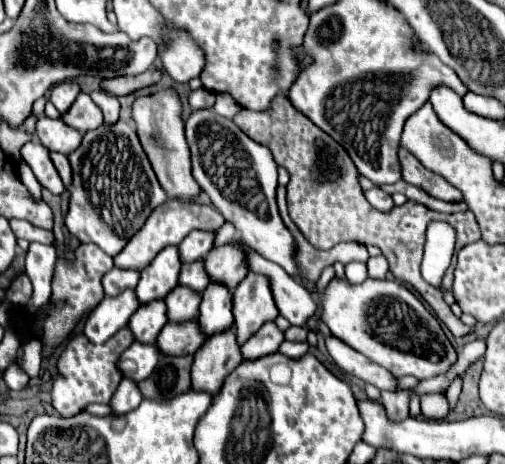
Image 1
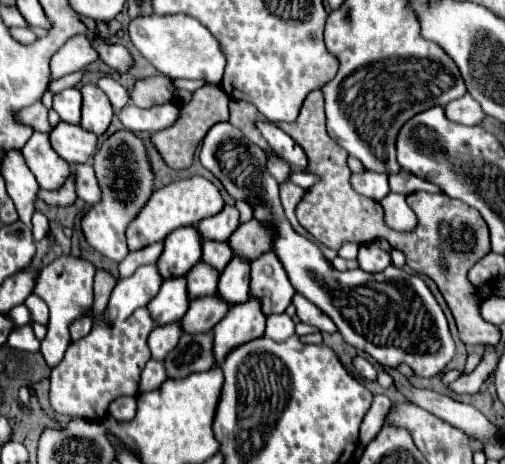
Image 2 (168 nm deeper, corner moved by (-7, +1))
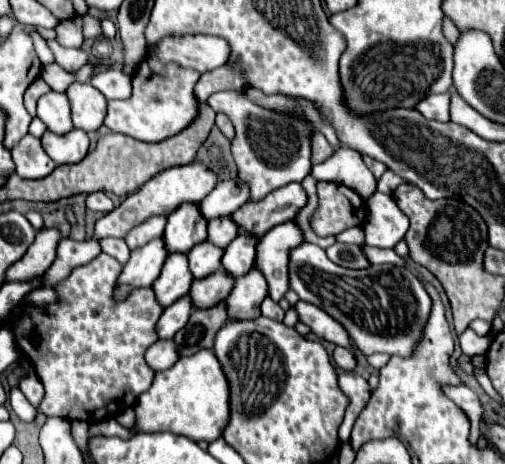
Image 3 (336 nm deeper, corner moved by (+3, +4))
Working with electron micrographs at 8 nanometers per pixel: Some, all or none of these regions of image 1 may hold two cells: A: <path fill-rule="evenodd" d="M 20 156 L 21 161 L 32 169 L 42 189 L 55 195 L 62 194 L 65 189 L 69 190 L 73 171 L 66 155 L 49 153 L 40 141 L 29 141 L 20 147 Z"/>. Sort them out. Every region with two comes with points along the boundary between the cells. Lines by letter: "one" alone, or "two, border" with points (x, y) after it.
A: two, border (50, 153), (49, 158), (65, 188)

